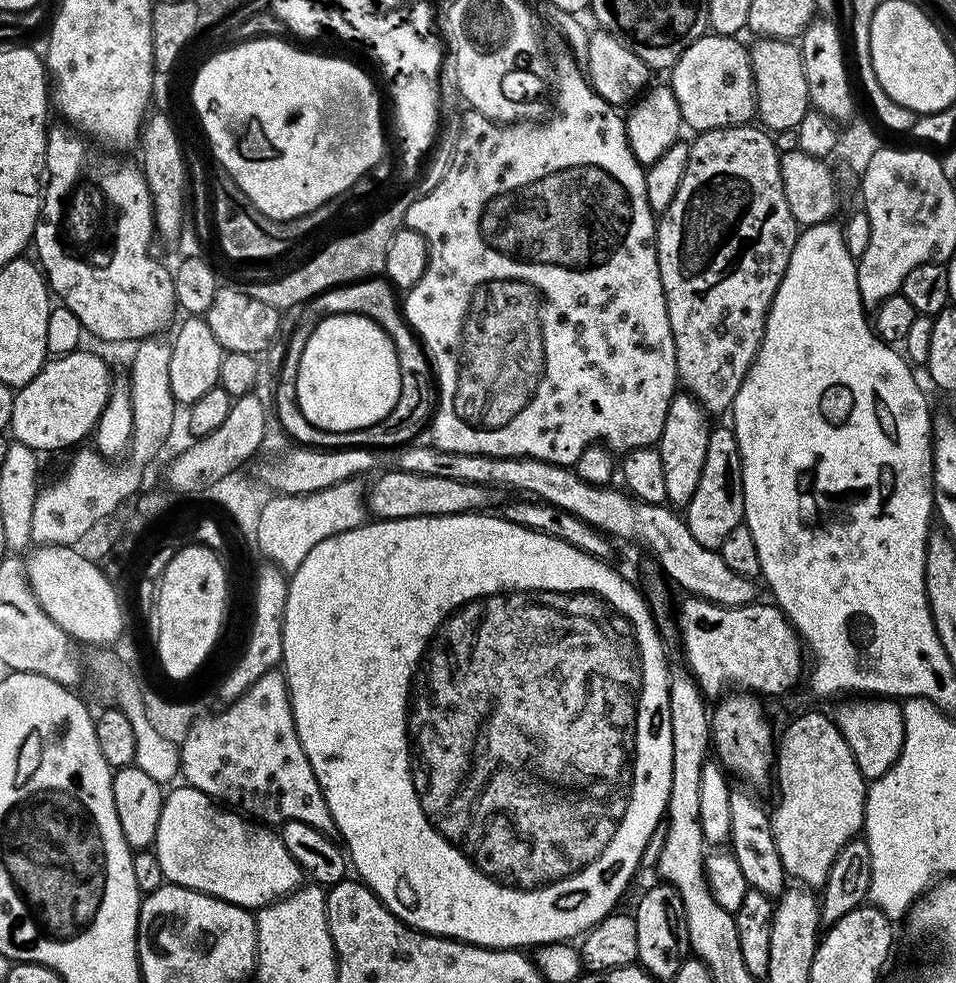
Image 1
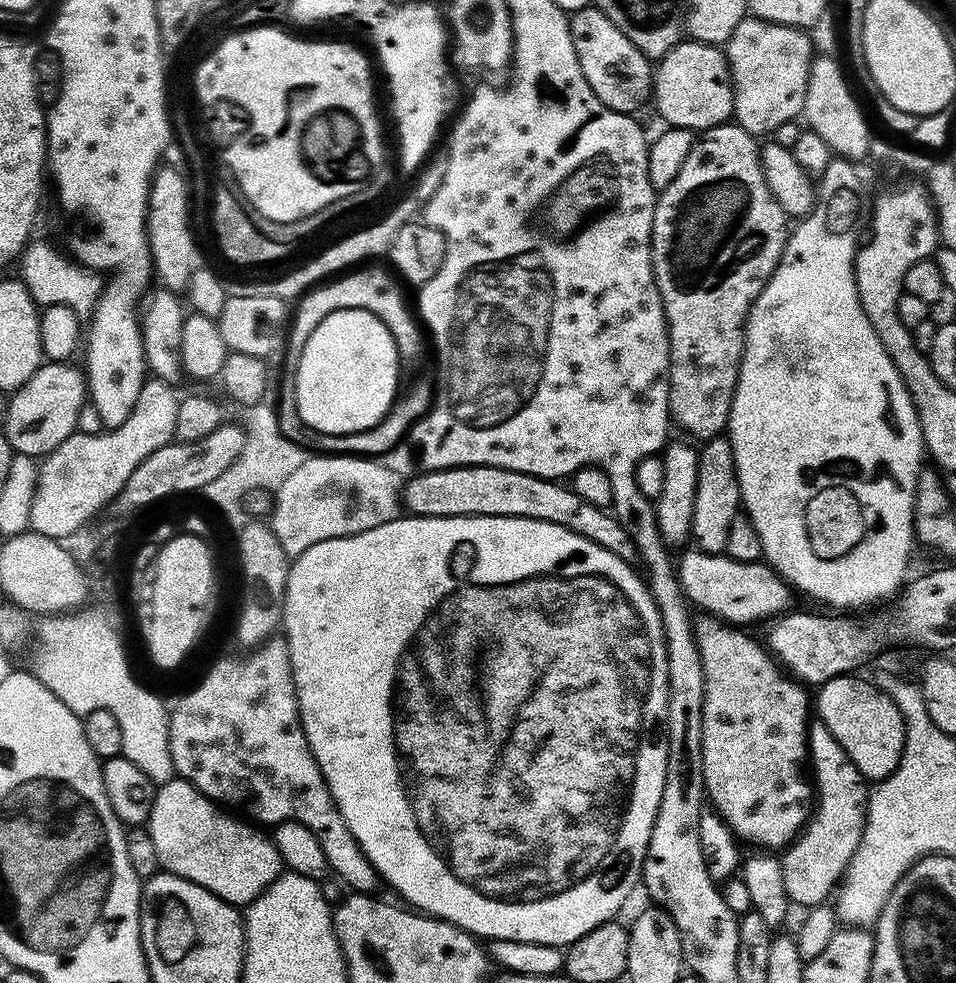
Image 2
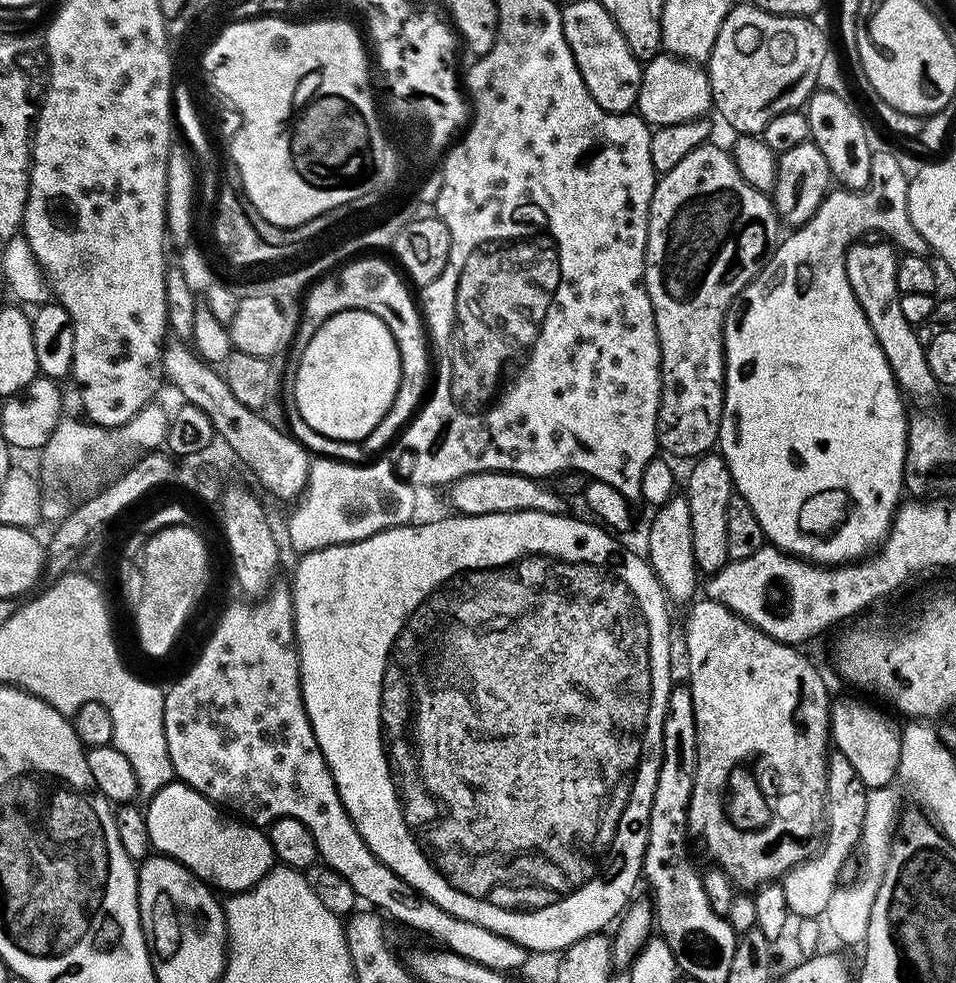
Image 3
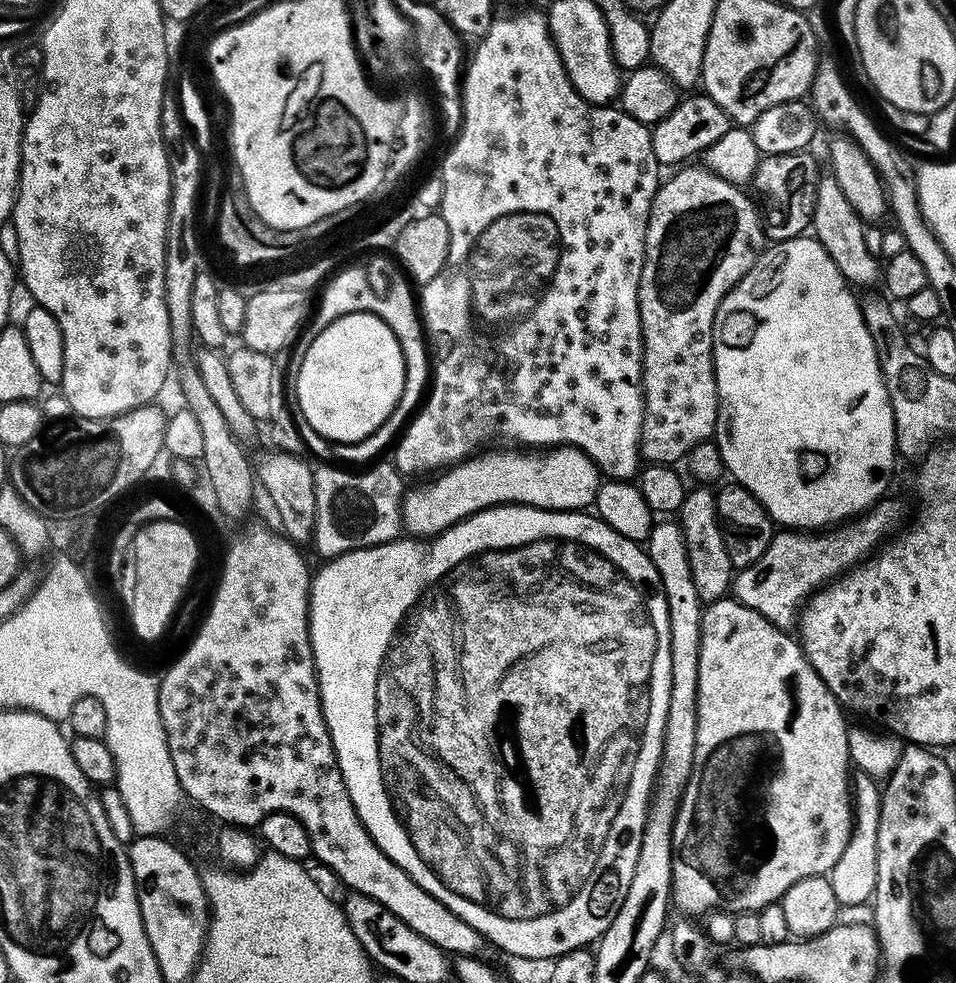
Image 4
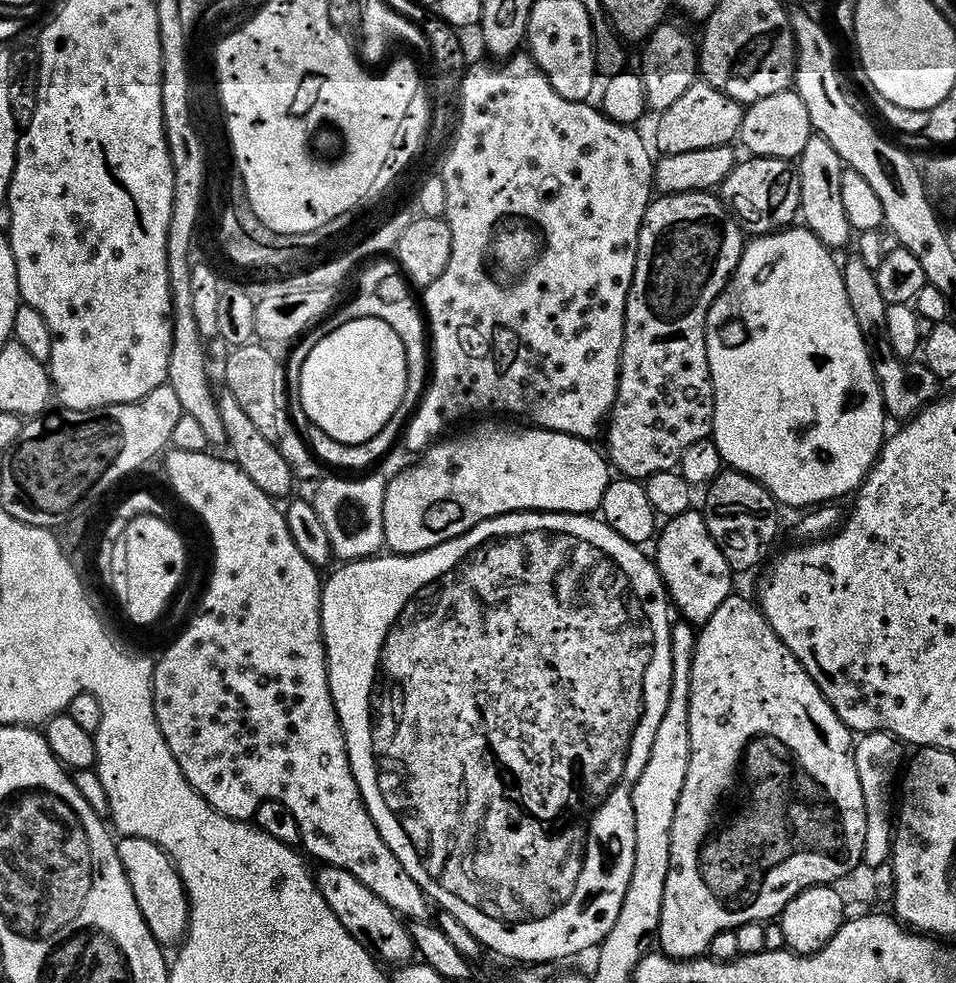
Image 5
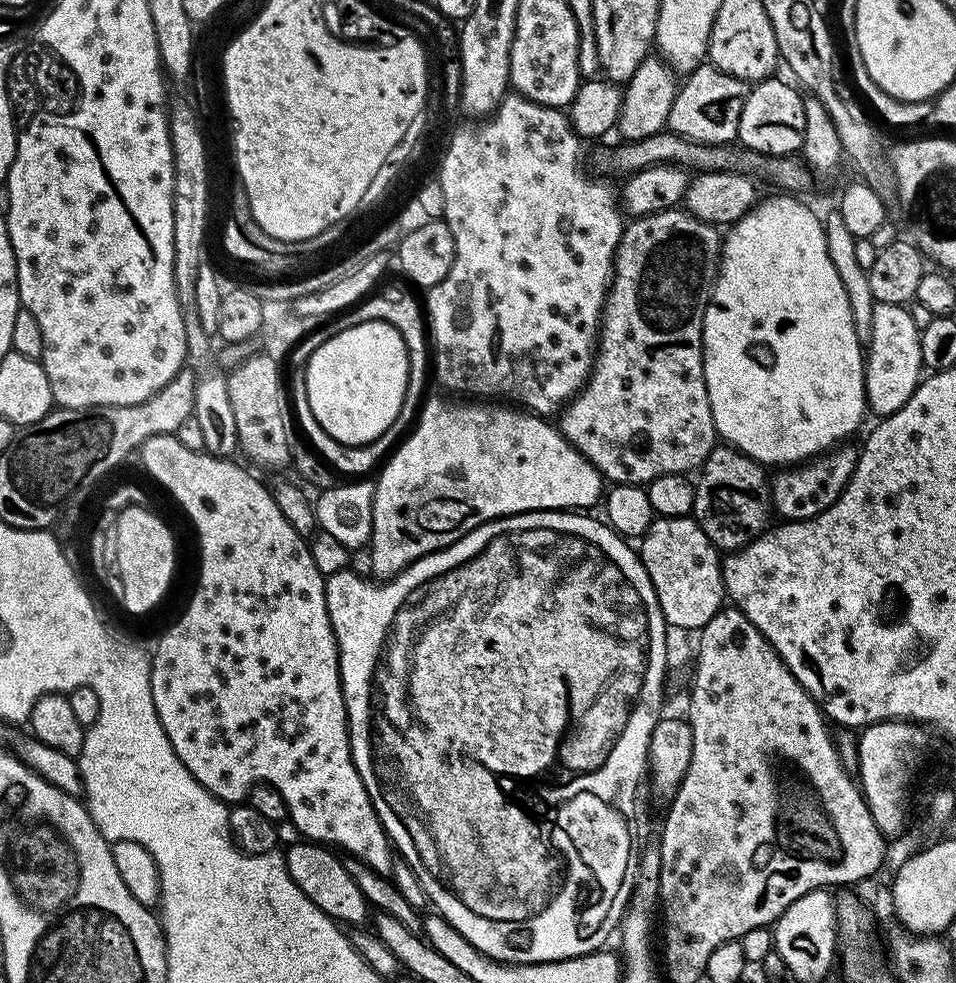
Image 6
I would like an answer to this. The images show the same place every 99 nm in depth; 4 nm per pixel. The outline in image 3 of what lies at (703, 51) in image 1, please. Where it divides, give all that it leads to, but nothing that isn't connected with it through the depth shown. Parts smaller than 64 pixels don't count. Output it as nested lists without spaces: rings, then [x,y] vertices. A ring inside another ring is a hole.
[[[667,54],[658,55],[643,65],[635,111],[645,124],[665,128],[699,120],[707,117],[708,108],[710,112],[712,107],[712,87],[708,81],[708,73],[701,65]]]

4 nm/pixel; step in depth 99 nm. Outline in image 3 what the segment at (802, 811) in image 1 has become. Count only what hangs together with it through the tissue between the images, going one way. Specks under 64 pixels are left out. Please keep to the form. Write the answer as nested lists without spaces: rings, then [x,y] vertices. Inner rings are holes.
[[[838,751],[827,757],[828,765],[828,807],[826,809],[826,835],[824,844],[816,855],[806,862],[794,866],[784,873],[782,883],[786,890],[786,906],[796,918],[823,917],[830,898],[835,894],[840,871],[848,859],[853,859],[860,842],[860,831],[866,818],[866,802],[869,789],[864,787],[862,778],[850,766],[850,761]]]

